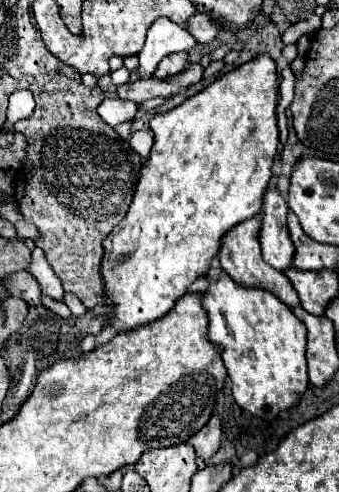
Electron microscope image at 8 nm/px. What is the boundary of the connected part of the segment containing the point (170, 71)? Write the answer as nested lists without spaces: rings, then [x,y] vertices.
[[[172,53],[168,57],[164,57],[160,63],[158,63],[158,69],[154,71],[152,77],[156,79],[168,79],[168,77],[174,77],[178,75],[188,63],[188,55],[186,53]]]

